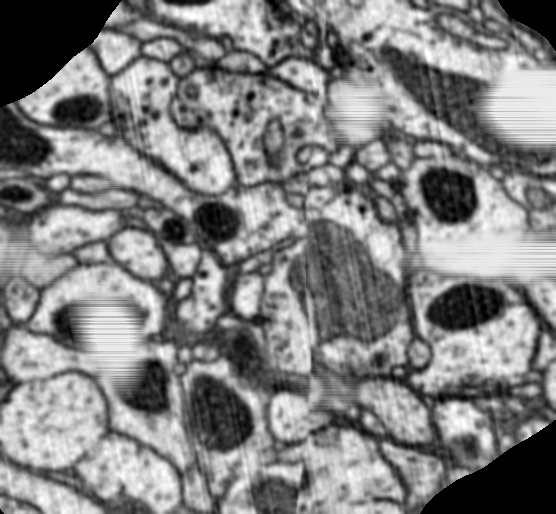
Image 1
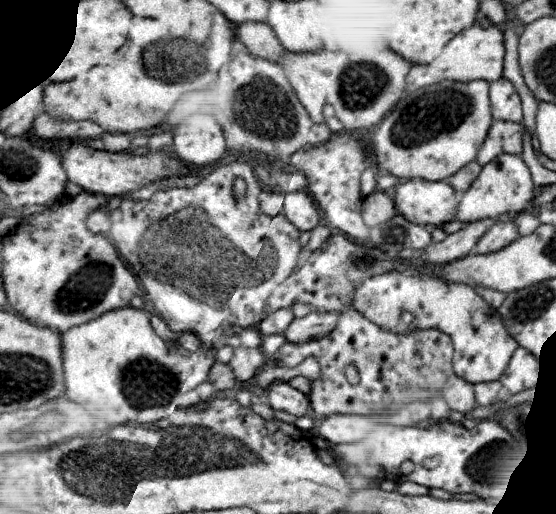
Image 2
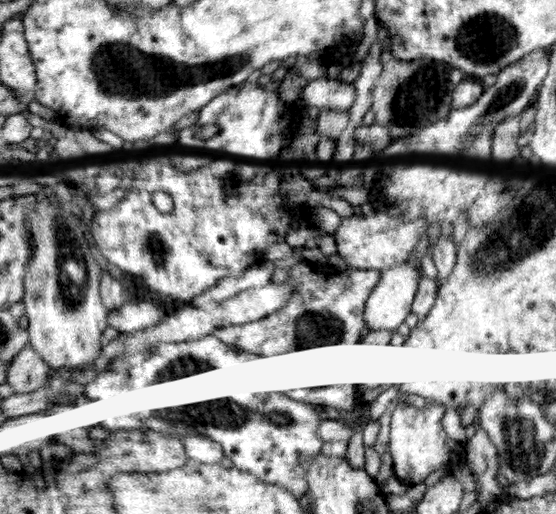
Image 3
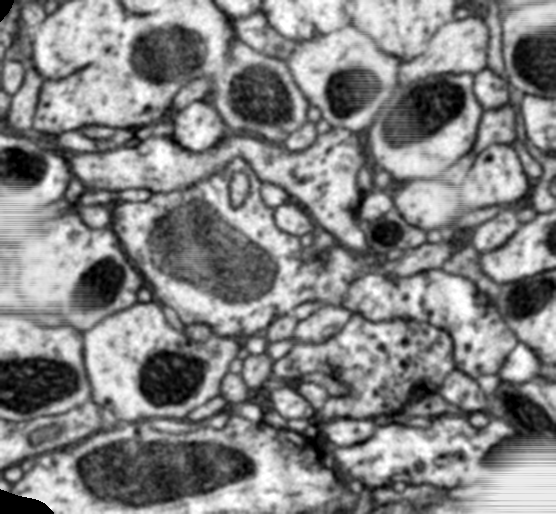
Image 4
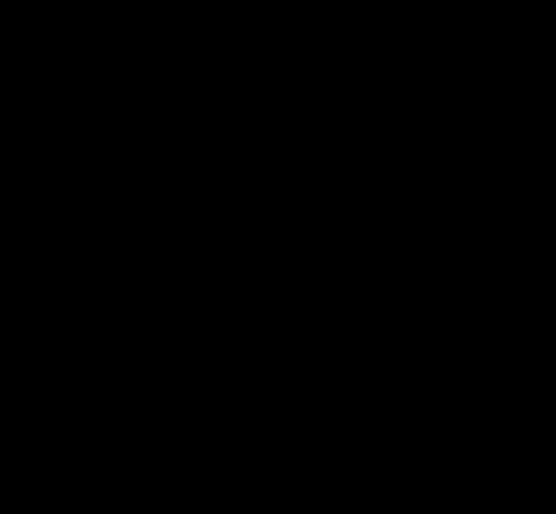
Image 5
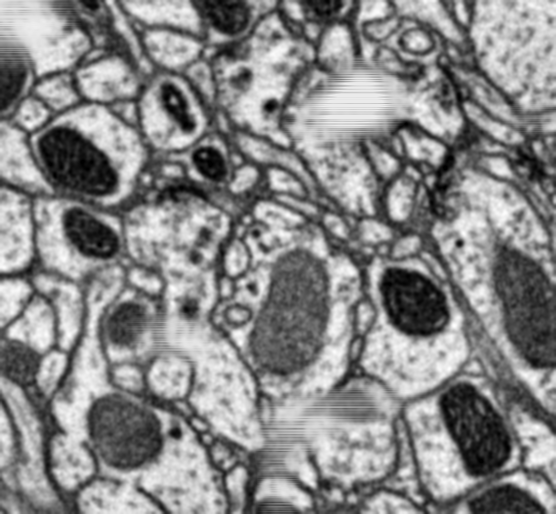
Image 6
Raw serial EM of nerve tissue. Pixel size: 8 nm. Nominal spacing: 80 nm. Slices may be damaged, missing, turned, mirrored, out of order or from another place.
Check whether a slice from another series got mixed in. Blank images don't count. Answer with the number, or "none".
3

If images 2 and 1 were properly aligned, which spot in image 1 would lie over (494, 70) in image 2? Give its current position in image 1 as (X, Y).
(11, 337)

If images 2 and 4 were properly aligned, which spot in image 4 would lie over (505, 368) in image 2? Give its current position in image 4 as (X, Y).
(508, 363)

